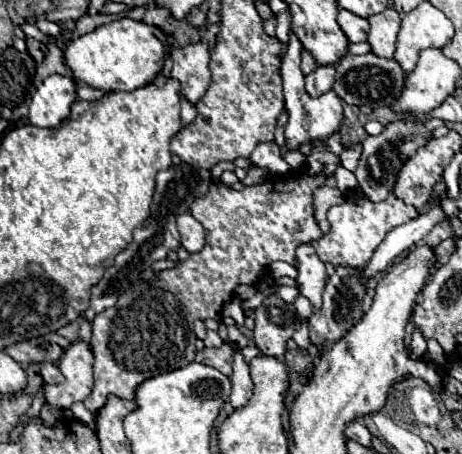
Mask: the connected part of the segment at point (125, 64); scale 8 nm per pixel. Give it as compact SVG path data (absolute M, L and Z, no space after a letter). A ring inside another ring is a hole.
M129 18L113 20L111 24L99 26L89 34L69 40L63 50L65 66L73 72L75 82L87 84L103 92L141 88L155 80L155 76L163 70L163 62L169 56L168 42L154 34L159 31L162 32L157 27Z

